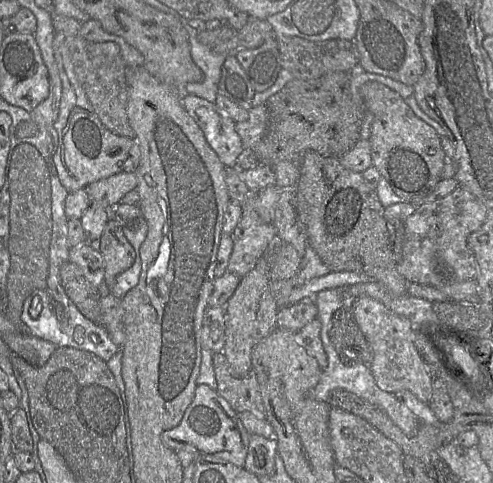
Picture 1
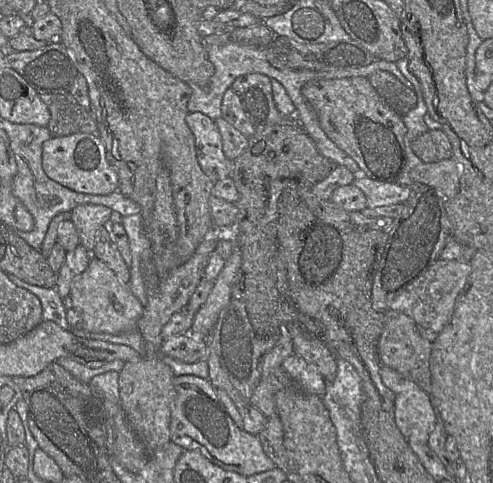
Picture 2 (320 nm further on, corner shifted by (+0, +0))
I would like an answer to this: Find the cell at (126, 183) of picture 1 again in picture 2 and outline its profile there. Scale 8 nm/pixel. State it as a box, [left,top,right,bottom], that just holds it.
[70,204,112,252]

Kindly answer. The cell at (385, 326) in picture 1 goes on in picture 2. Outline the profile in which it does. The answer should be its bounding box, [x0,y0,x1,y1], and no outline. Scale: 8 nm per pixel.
[380,365,438,444]

